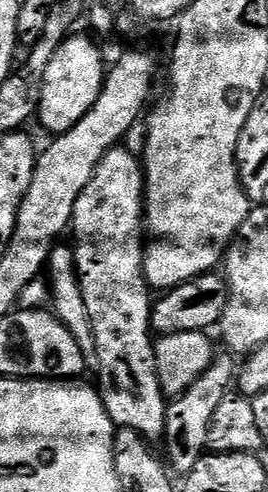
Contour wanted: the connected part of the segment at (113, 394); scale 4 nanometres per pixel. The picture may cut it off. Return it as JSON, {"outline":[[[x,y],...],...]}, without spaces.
{"outline":[[[126,145],[114,146],[97,164],[97,172],[93,172],[93,180],[85,184],[85,192],[77,196],[75,205],[75,217],[73,219],[73,231],[75,230],[75,269],[79,272],[79,287],[81,296],[85,300],[85,308],[89,308],[89,320],[93,320],[93,336],[97,340],[97,356],[99,357],[97,369],[99,369],[99,382],[97,389],[103,398],[103,406],[107,409],[107,415],[111,417],[116,427],[125,430],[135,430],[148,440],[162,439],[167,432],[167,407],[169,399],[163,393],[163,385],[159,382],[157,364],[155,363],[155,342],[153,341],[153,331],[151,329],[151,308],[153,305],[153,290],[147,284],[147,274],[143,271],[143,256],[145,253],[145,175],[143,172],[142,161],[135,158],[126,150]]]}

